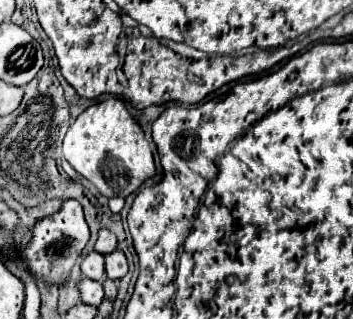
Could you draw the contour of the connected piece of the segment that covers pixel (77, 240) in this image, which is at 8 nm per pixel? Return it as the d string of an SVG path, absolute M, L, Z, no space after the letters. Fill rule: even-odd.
M66 200L62 204L60 212L40 220L34 226L34 232L32 232L28 246L24 250L18 250L18 254L20 254L20 260L26 262L30 266L30 270L34 274L38 274L46 284L52 284L52 282L62 284L62 280L68 276L72 264L80 256L82 248L86 246L88 238L90 238L90 230L88 230L88 224L84 220L80 202L78 200Z

